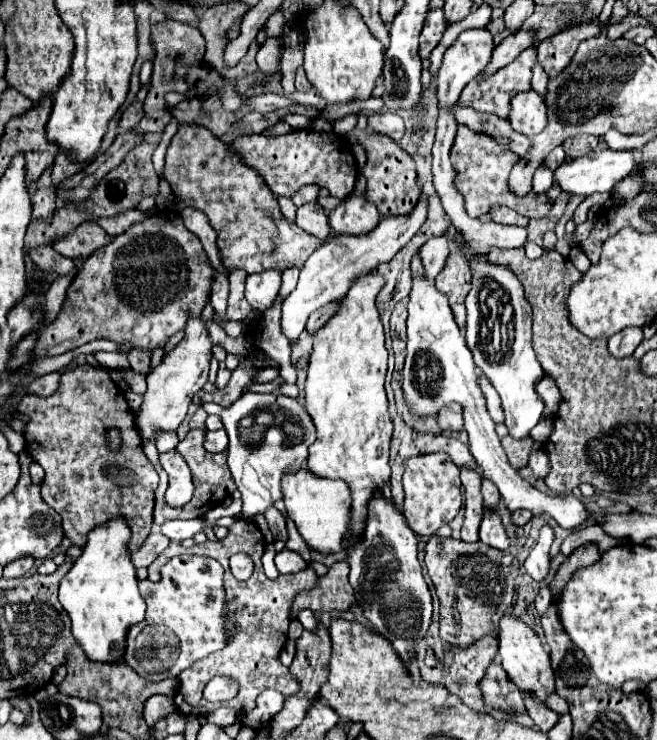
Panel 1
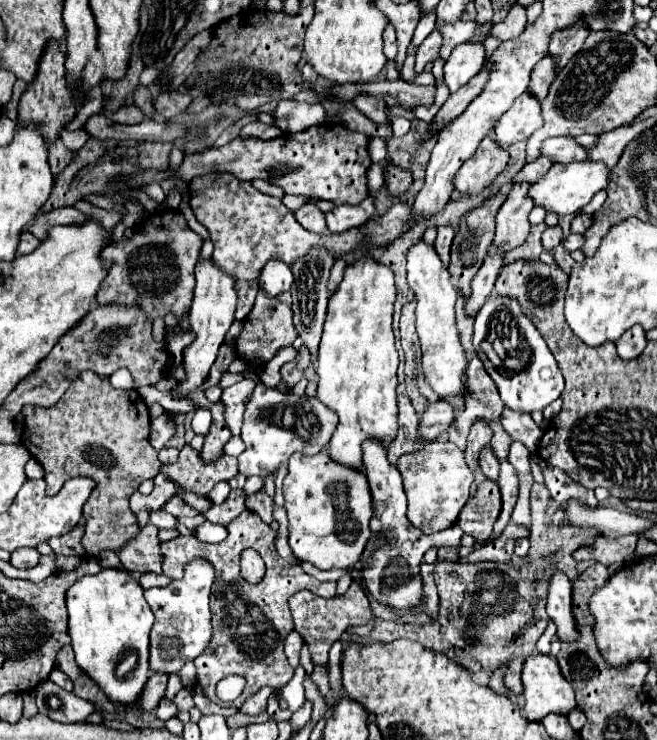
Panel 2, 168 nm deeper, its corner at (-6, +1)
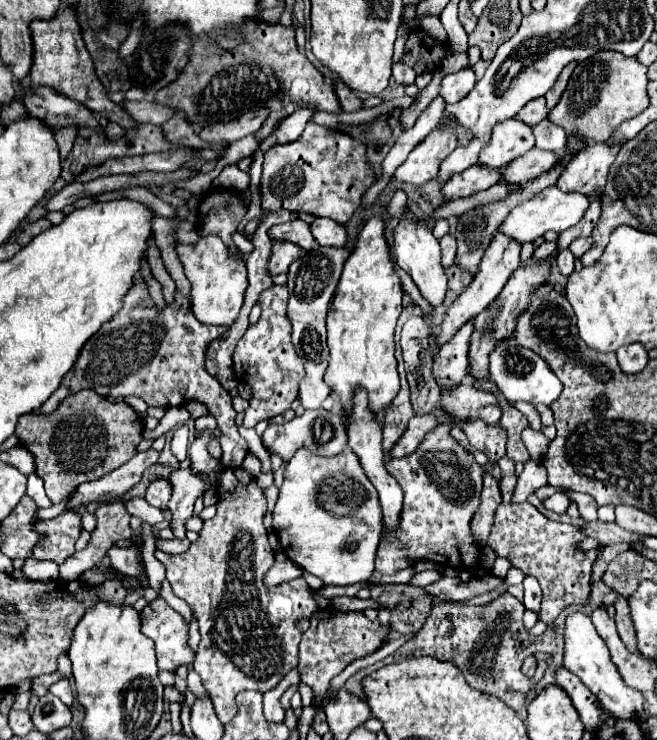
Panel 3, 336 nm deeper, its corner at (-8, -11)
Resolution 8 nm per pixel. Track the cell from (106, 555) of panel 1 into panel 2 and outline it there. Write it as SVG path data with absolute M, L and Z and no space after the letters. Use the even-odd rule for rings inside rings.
M106 568L94 576L84 576L80 578L66 594L68 602L68 636L72 638L72 650L76 654L76 664L86 672L90 680L94 680L100 690L106 694L106 698L114 704L124 704L132 706L140 700L146 682L150 678L150 664L148 664L148 654L150 654L150 630L154 624L154 614L150 612L142 586L130 572L120 572L114 568Z

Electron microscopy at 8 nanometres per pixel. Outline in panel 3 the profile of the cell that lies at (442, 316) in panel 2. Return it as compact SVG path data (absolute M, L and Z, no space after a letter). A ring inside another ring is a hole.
M404 214L400 226L394 232L394 238L396 238L396 260L398 260L398 266L412 276L412 280L418 286L420 294L434 308L442 306L446 290L448 290L448 278L446 278L444 268L440 264L440 244L432 236L432 230L426 228L426 226L418 226L414 218L410 218L410 216Z

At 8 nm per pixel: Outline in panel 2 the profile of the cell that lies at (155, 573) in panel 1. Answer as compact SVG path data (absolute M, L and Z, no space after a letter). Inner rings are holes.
M244 510L234 520L226 524L228 536L218 544L206 544L190 536L178 536L170 542L162 542L163 574L172 580L183 577L184 566L196 558L210 562L216 570L210 610L212 610L212 640L210 646L194 660L198 670L198 680L206 690L206 696L218 702L216 684L228 674L240 674L246 678L246 690L234 700L234 708L258 692L262 686L284 686L294 674L284 654L284 640L294 630L294 620L290 614L288 600L300 590L316 592L322 598L332 598L336 594L336 582L318 582L308 576L298 564L290 564L278 556L274 548L272 528L260 520L256 512ZM246 548L254 548L266 562L266 576L260 584L248 584L240 576L240 554Z

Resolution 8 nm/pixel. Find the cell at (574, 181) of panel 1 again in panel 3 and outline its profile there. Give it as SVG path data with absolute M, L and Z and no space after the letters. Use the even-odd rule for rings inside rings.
M552 186L552 188L544 188L544 192L540 192L540 196L532 196L532 200L526 200L524 204L516 206L508 218L502 222L500 232L504 232L506 236L510 236L512 240L518 242L530 242L530 240L538 240L544 236L544 232L554 230L554 232L564 232L570 226L578 224L580 218L584 216L584 212L588 210L588 196L580 194L580 192L562 192L560 188Z

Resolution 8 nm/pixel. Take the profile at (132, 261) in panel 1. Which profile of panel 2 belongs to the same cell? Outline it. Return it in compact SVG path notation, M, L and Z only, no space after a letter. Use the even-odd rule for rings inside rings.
M154 212L142 226L144 232L104 248L102 256L112 260L110 272L98 290L98 304L124 302L140 306L150 320L174 312L178 318L192 304L194 268L200 258L202 238L192 232L180 212Z

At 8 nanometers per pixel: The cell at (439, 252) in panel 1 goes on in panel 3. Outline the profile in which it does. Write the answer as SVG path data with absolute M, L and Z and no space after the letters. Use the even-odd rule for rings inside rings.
M446 234L444 238L440 238L440 246L442 246L442 266L450 268L454 264L454 256L456 256L456 240L454 240L454 236Z

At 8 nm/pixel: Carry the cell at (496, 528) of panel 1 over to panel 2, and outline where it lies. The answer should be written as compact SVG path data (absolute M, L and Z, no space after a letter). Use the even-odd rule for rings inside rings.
M484 480L474 496L466 502L466 506L460 512L458 526L464 534L470 534L476 542L488 540L494 522L498 520L502 508L500 500L500 488L492 480Z

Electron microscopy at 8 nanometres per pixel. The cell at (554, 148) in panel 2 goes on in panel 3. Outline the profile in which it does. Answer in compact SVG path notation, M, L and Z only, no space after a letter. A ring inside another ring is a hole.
M532 148L524 156L512 160L508 168L502 172L502 178L508 184L526 184L528 180L536 180L536 176L542 176L544 172L556 168L562 158L554 152L546 152L540 148Z

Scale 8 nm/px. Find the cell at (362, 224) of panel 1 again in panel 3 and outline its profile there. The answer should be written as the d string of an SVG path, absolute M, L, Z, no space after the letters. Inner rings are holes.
M316 218L312 222L312 234L320 246L346 246L348 242L346 226L328 218Z

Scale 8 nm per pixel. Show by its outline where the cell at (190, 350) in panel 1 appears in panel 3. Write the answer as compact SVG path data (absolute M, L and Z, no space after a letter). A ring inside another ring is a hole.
M218 236L200 238L196 246L178 244L176 252L184 266L186 278L192 282L192 314L196 320L208 326L232 326L244 304L244 290L248 286L246 264L230 256Z

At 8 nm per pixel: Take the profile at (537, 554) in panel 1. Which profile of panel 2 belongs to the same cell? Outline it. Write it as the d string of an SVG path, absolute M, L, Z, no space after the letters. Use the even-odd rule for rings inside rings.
M556 572L550 582L546 610L558 628L560 640L574 642L580 638L578 624L572 614L572 582L562 572Z

